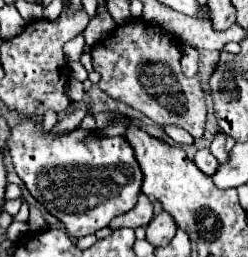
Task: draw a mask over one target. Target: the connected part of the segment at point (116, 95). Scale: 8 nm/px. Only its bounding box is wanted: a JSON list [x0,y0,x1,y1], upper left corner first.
[92,19,206,137]

